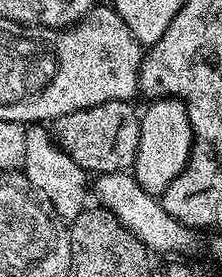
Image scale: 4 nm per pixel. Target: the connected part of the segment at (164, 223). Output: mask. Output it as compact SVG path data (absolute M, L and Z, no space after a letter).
M121 170L111 174L103 174L93 183L92 190L98 193L101 209L110 210L151 252L159 250L162 254L170 254L173 250L186 250L194 242L195 231L182 222L177 222L168 212L164 212L161 201L150 195L137 183L133 173Z

